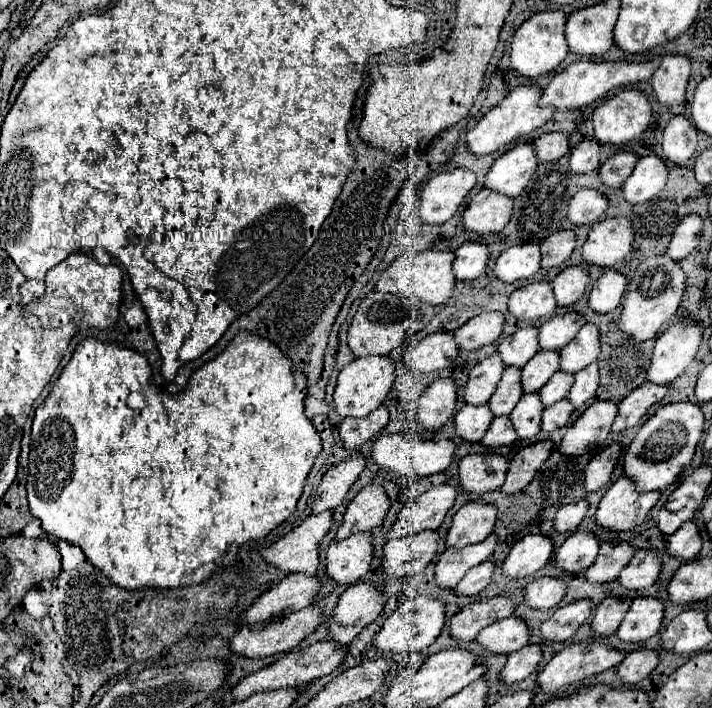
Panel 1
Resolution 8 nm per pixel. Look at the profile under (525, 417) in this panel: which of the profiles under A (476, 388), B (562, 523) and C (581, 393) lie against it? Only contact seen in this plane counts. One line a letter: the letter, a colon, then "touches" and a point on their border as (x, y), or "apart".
A: apart
B: apart
C: apart

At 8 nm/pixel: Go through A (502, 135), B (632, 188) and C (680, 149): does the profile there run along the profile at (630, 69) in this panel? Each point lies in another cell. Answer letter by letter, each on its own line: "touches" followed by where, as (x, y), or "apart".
A: touches (545, 105)
B: apart
C: apart

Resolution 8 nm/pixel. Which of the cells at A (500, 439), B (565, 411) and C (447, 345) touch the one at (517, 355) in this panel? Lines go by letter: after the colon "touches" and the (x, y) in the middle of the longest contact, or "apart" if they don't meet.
A: apart
B: apart
C: apart

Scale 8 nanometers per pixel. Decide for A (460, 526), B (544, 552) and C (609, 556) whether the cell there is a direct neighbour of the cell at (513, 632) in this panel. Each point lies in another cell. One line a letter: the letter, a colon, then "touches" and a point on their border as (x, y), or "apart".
A: apart
B: apart
C: apart

